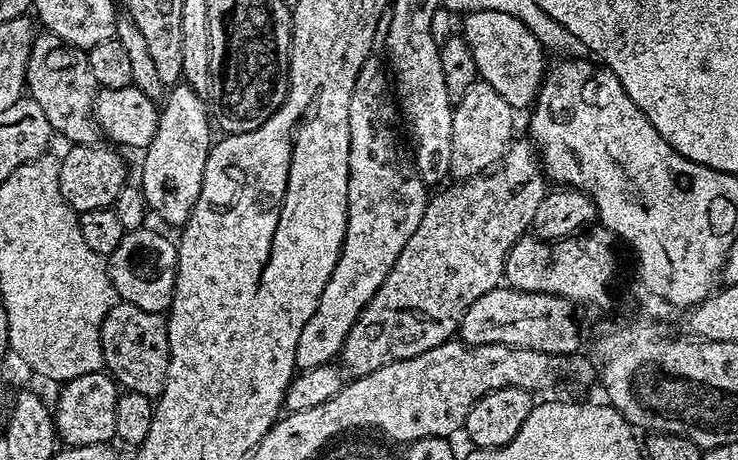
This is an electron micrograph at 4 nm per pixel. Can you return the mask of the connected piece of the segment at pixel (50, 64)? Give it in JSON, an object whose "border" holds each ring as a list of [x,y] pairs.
{"border":[[[41,31],[32,46],[26,78],[27,95],[34,102],[38,102],[38,106],[42,106],[57,137],[65,136],[69,140],[67,143],[72,146],[95,145],[99,141],[96,139],[101,139],[102,133],[96,126],[94,115],[98,85],[94,70],[90,70],[85,49],[75,48],[53,32]]]}

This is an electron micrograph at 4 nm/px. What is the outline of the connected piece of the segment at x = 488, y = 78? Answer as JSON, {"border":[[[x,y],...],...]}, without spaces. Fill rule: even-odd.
{"border":[[[478,10],[467,13],[463,17],[462,35],[466,46],[470,46],[470,54],[474,54],[476,75],[481,81],[488,83],[515,110],[531,109],[540,93],[540,84],[544,81],[546,51],[518,19],[495,10]]]}

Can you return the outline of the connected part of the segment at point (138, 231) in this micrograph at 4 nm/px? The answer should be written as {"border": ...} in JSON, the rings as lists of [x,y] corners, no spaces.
{"border":[[[151,226],[135,228],[132,232],[125,232],[122,242],[118,242],[118,250],[107,257],[108,273],[112,279],[112,285],[117,297],[125,304],[133,304],[142,310],[150,310],[161,314],[167,313],[172,306],[172,300],[176,296],[176,270],[180,257],[177,245],[172,244],[160,232],[155,232]]]}

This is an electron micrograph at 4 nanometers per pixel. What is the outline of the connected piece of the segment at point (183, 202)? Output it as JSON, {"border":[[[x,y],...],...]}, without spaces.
{"border":[[[185,82],[173,85],[163,103],[155,138],[144,152],[146,156],[142,162],[142,178],[138,180],[138,186],[144,191],[149,209],[155,215],[157,212],[168,224],[183,226],[190,218],[202,190],[206,158],[214,142],[210,110],[209,107],[207,110],[206,103],[205,97]]]}

